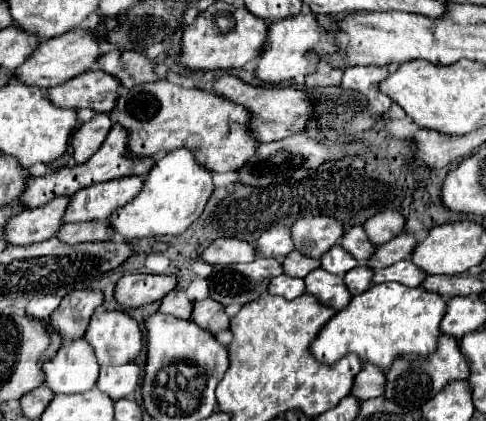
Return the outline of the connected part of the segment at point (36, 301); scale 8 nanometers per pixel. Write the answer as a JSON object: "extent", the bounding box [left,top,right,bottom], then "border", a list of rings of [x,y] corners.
{"extent":[25,295,61,319],"border":[[[39,295],[39,297],[33,297],[27,305],[25,305],[25,313],[29,317],[35,317],[35,319],[47,319],[51,315],[51,311],[55,311],[55,307],[59,307],[61,299],[59,297],[53,297],[53,295]]]}

